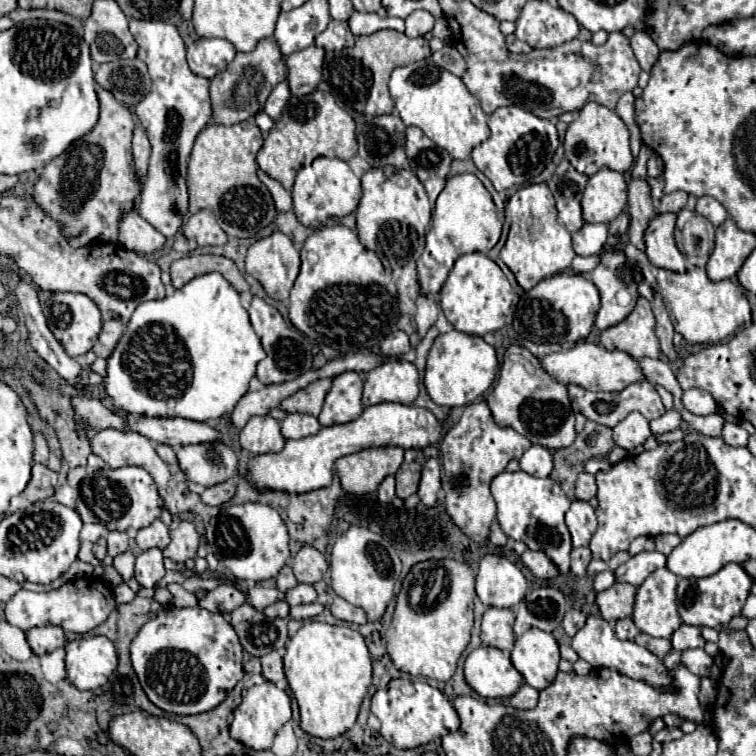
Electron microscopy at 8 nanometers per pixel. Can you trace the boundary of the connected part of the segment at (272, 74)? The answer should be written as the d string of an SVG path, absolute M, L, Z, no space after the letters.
M273 37L261 39L251 53L237 53L237 57L227 65L227 69L221 71L211 81L213 123L233 125L233 123L241 123L241 121L253 117L255 113L259 113L263 109L265 99L271 93L271 89L285 77L287 77L285 55L281 53L281 49Z

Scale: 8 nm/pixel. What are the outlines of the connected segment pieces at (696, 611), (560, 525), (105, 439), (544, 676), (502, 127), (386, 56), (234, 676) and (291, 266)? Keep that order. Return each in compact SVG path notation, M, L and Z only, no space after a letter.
M727 563L719 573L709 577L681 579L677 585L679 617L687 625L721 629L741 613L741 607L747 601L747 595L751 591L751 585L753 585L753 579L745 573L745 569L739 563Z
M503 471L491 481L491 495L497 503L497 521L503 533L515 541L523 541L529 549L545 551L561 573L569 571L571 537L565 525L565 513L571 505L563 489L551 477L533 477L525 471Z
M115 429L99 431L91 439L91 451L99 455L111 469L125 465L145 467L155 479L159 489L167 487L169 481L167 463L159 459L155 451L155 443L139 433L123 433Z
M531 629L515 639L511 663L523 675L525 683L541 691L549 687L557 675L559 647L551 633Z
M517 105L499 107L497 111L493 111L489 115L489 129L491 129L489 139L473 149L471 159L497 191L509 189L513 185L523 185L529 179L537 177L547 167L547 163L555 153L551 145L551 137L557 135L555 125L547 119L535 117L533 113Z
M379 29L373 35L357 37L353 47L341 51L329 51L323 63L323 81L331 87L337 101L363 115L385 115L393 113L395 101L389 95L389 77L397 65L407 65L431 57L427 39L409 39L405 33L393 29Z
M165 607L149 623L141 627L131 643L131 663L149 701L159 709L175 715L197 715L217 707L227 693L243 677L243 647L235 629L221 613L211 613L203 607Z
M275 231L269 237L263 237L263 239L255 241L249 247L247 259L245 259L247 273L253 275L255 279L259 279L259 283L263 285L263 289L267 291L269 297L279 299L279 301L285 301L289 297L289 291L291 291L291 287L293 287L293 283L295 283L295 279L299 275L299 265L301 265L299 251L295 249L291 237L287 237L281 231Z

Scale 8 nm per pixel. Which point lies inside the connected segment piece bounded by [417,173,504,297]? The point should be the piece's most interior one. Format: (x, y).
(465, 219)

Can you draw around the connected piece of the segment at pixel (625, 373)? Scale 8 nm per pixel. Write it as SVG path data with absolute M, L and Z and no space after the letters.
M577 343L573 349L569 351L563 351L563 353L551 353L551 355L545 355L541 357L541 365L545 367L545 371L569 385L569 383L575 383L575 385L581 385L589 391L609 391L609 393L615 393L615 391L623 391L623 387L629 387L631 383L637 383L637 381L647 381L647 377L643 375L641 371L641 365L637 359L633 359L631 355L627 355L625 351L609 351L605 349L603 345L595 345L595 343Z

